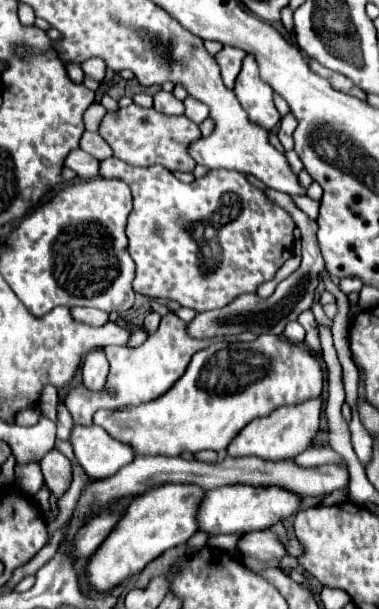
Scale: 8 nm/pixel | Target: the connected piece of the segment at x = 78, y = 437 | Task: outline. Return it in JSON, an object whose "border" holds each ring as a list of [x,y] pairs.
{"border":[[[77,425],[71,433],[71,445],[81,467],[93,479],[111,477],[135,459],[135,451],[131,445],[113,439],[97,425]]]}

